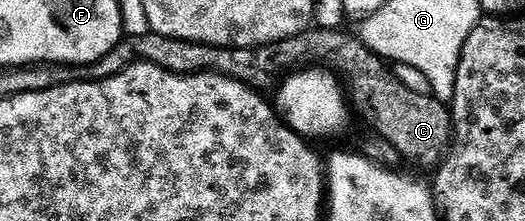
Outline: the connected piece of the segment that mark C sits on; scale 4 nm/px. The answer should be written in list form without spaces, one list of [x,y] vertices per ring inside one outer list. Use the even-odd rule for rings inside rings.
[[[310,29],[284,39],[281,43],[271,43],[264,47],[212,47],[206,43],[192,43],[186,39],[148,33],[122,38],[115,49],[111,49],[111,53],[80,68],[79,75],[85,81],[106,79],[119,74],[132,63],[150,63],[174,71],[176,75],[226,75],[247,84],[254,91],[265,93],[269,86],[272,88],[286,73],[315,62],[327,64],[344,80],[351,92],[352,102],[356,106],[358,103],[371,118],[377,119],[376,134],[385,138],[388,146],[392,149],[394,147],[403,158],[430,169],[436,168],[445,158],[453,141],[453,116],[450,108],[442,100],[434,99],[432,94],[424,96],[411,93],[396,78],[386,60],[370,51],[369,46],[362,43],[356,34],[344,35],[341,31]]]

